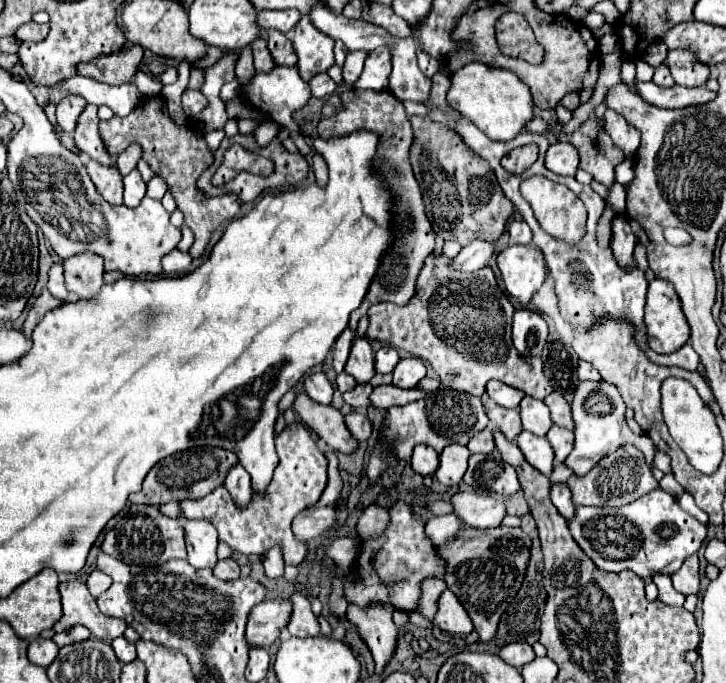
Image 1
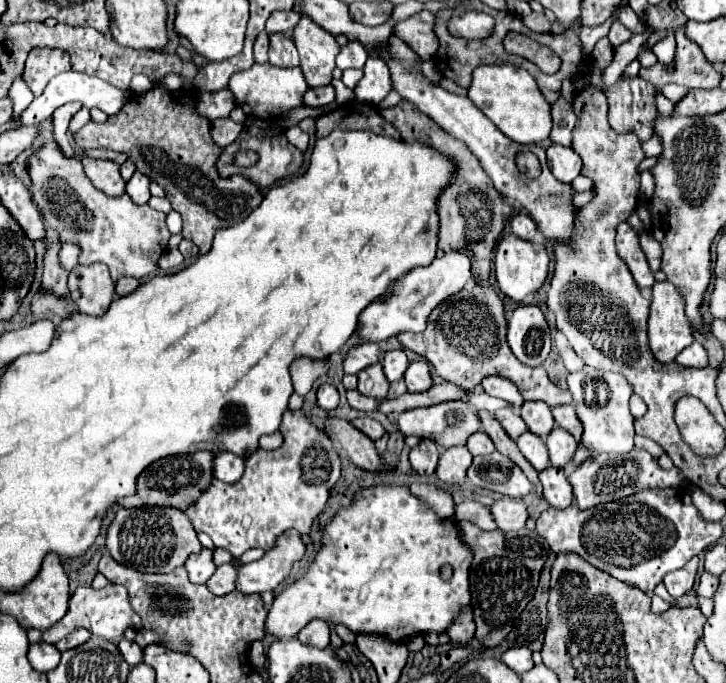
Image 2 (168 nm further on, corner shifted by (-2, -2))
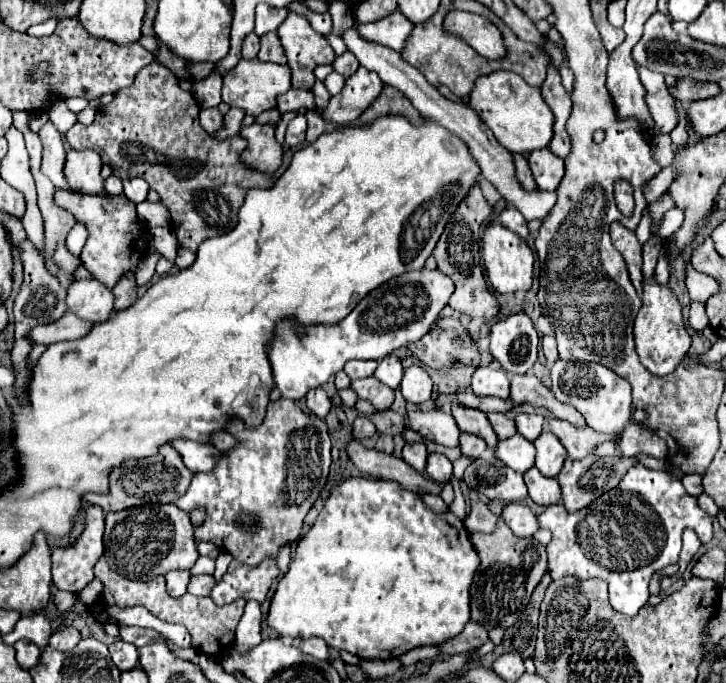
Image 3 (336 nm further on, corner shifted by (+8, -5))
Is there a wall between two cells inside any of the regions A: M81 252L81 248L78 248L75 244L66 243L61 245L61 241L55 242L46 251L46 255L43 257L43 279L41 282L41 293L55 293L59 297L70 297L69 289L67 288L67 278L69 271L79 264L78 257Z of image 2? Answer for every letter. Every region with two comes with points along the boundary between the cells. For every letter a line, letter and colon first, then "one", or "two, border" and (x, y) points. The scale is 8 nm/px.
A: two, border (61, 245), (57, 251), (57, 260), (68, 271)

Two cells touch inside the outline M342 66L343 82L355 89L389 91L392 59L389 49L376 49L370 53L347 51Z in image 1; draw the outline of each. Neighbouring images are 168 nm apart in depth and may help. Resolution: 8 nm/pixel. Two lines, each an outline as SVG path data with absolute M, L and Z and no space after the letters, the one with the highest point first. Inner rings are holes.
M381 48L367 53L364 69L353 87L359 90L389 91L392 59L389 49Z
M347 51L346 61L342 66L343 82L349 85L354 85L360 78L364 69L364 64L367 58L367 53L363 51Z

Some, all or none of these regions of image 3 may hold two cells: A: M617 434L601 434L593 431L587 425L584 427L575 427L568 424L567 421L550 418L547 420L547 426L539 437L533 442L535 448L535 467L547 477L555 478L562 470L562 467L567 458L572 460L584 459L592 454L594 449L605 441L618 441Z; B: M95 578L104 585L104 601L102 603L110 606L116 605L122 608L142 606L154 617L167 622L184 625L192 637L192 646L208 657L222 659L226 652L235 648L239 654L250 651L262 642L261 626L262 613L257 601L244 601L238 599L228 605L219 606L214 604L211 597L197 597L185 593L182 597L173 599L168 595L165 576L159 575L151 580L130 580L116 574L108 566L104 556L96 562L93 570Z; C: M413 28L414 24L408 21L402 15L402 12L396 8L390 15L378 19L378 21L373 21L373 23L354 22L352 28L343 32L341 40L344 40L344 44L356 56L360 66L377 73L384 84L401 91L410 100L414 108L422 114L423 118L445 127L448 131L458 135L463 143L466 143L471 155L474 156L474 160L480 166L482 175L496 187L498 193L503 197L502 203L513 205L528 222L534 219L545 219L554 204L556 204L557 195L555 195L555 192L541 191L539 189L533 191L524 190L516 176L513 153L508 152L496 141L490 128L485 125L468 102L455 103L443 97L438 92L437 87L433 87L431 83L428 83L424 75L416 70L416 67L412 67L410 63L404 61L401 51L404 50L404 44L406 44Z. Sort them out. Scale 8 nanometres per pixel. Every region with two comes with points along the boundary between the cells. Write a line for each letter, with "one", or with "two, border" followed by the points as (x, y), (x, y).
A: two, border (547, 426), (563, 446), (567, 457)
B: two, border (247, 602), (234, 629), (234, 646)
C: two, border (354, 26), (363, 38), (400, 52)

